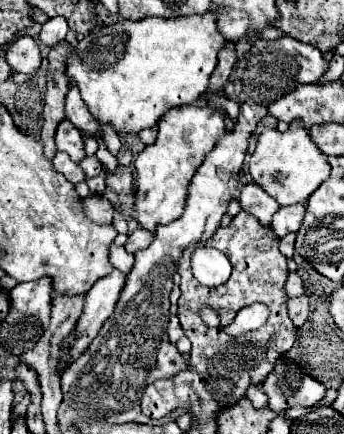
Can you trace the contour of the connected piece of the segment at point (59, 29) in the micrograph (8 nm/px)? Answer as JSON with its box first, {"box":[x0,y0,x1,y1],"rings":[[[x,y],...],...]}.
{"box":[38,16,68,46],"rings":[[[62,16],[50,18],[48,22],[42,24],[38,40],[44,46],[54,46],[54,44],[58,44],[58,42],[62,42],[66,38],[66,32],[68,32],[68,24],[66,24],[66,20]]]}

